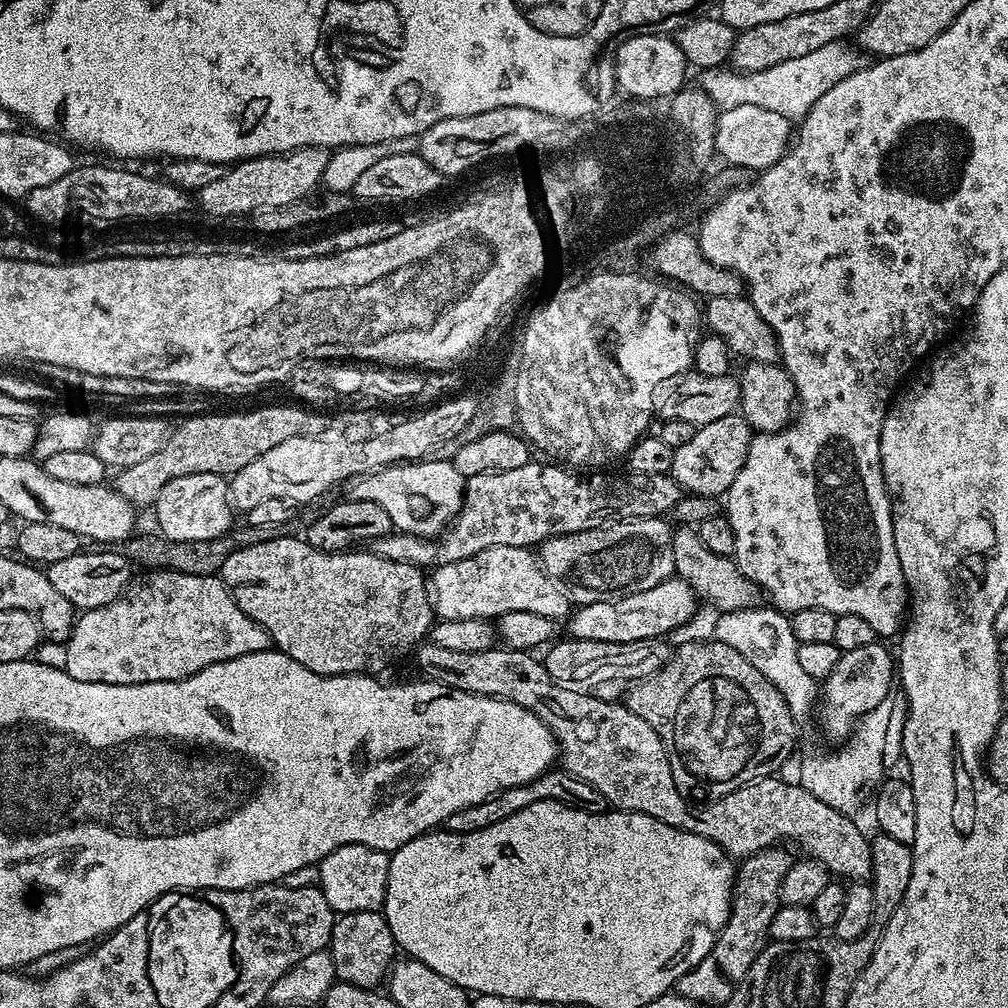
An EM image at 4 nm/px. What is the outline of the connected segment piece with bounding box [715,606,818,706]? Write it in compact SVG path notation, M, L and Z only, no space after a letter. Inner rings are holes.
M771 606L721 612L715 632L715 639L726 646L734 646L758 674L762 674L784 695L786 702L793 706L817 703L818 682L806 674L806 669L798 662L798 644L794 638L792 621L785 613Z

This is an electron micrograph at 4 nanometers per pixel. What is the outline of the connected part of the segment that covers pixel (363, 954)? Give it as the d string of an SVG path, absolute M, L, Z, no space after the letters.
M377 910L346 913L337 918L332 927L330 951L337 981L376 990L385 983L398 949L383 911Z

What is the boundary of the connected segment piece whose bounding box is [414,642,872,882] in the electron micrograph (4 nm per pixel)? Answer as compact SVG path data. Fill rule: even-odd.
M424 642L415 649L415 656L416 668L420 671L417 673L423 679L433 680L470 694L514 702L530 710L530 714L537 716L556 739L558 760L563 771L582 778L582 782L590 782L590 786L594 786L594 790L598 790L598 794L602 794L602 798L613 809L650 814L650 818L658 818L658 822L666 822L683 832L710 838L710 842L717 844L723 852L733 858L753 856L755 852L760 852L764 848L787 842L789 845L797 844L804 851L801 853L805 857L825 864L833 877L849 876L847 879L852 882L864 882L871 877L872 846L869 837L867 835L864 837L863 830L852 821L853 817L849 813L834 810L834 806L826 806L822 798L814 798L814 794L806 791L799 782L787 784L786 781L779 780L781 777L776 774L759 776L757 780L746 782L738 786L738 790L711 802L699 804L685 800L682 794L678 794L672 777L670 753L648 723L642 722L638 714L631 712L627 703L594 698L590 694L578 694L578 690L566 690L566 686L558 686L549 678L543 659L535 660L532 657L535 655L531 651L523 652L513 648L493 646L486 650L466 653L446 650L443 646Z

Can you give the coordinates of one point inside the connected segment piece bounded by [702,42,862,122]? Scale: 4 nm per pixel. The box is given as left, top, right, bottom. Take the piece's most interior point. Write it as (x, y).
(791, 88)

